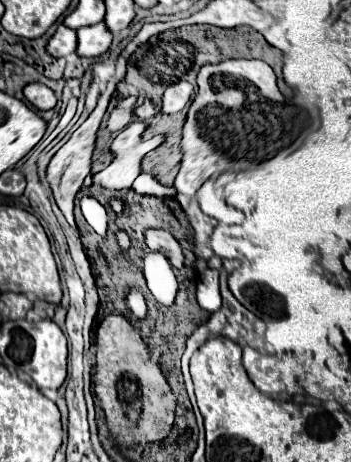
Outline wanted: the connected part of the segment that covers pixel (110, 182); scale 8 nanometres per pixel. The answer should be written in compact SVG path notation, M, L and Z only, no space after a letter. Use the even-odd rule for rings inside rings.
M135 121L115 137L115 141L111 143L115 159L109 167L93 175L93 183L115 191L131 188L141 173L143 155L157 149L165 141L165 135L155 135L147 141L140 141L145 129L146 125L143 122Z

